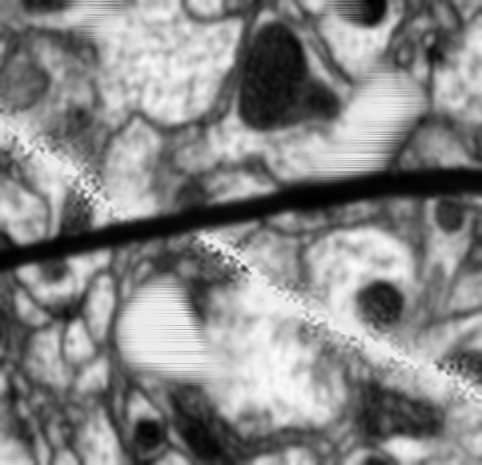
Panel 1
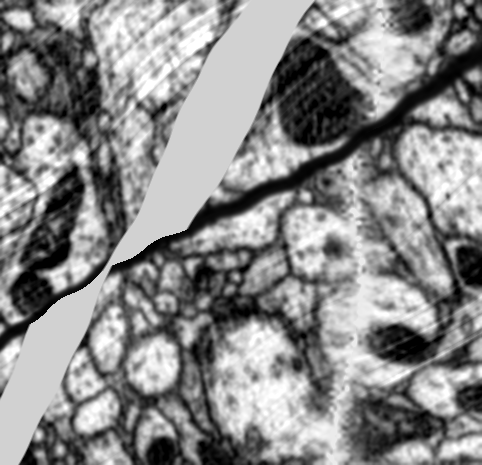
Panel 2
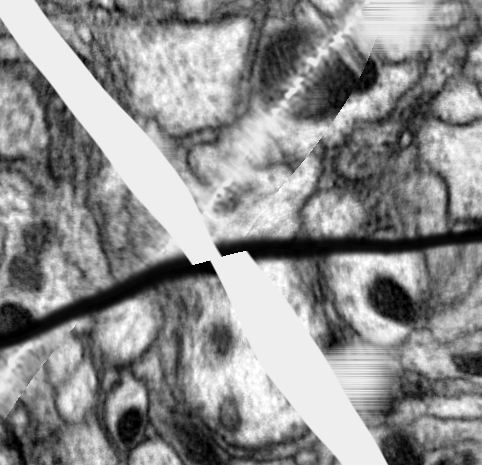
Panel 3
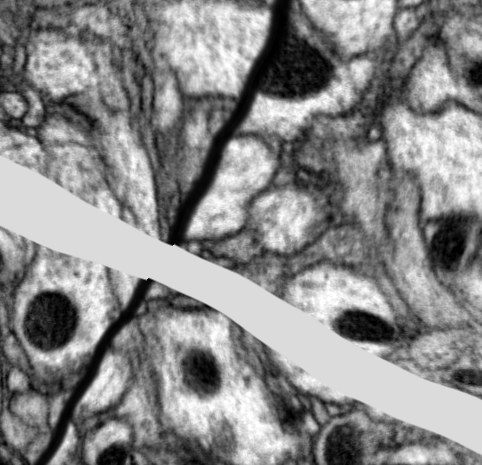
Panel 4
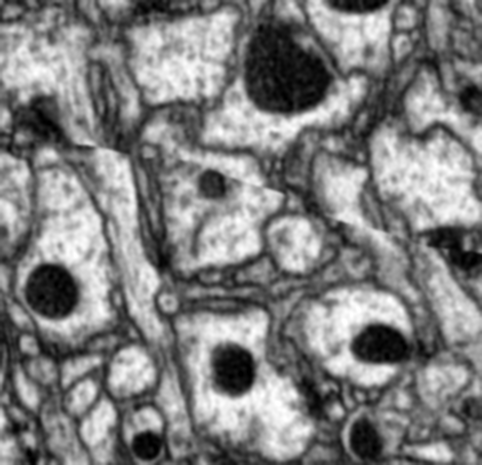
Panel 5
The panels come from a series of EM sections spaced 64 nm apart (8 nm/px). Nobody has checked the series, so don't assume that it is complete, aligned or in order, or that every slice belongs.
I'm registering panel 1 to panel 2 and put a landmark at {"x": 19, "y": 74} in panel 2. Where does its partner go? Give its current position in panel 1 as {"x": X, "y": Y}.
{"x": 12, "y": 78}

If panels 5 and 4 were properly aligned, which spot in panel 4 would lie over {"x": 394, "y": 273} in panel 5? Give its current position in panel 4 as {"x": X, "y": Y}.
{"x": 372, "y": 261}

